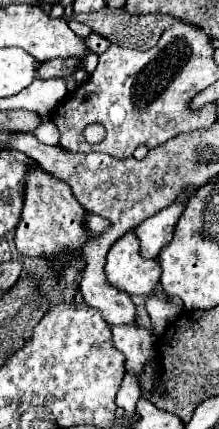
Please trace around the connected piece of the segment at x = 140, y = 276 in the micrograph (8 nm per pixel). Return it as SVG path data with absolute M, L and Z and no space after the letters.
M135 232L121 236L111 246L107 254L105 272L107 280L113 286L117 286L127 294L137 294L137 296L153 294L161 278L159 262L143 258L139 254L139 240Z

